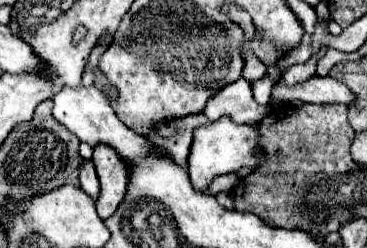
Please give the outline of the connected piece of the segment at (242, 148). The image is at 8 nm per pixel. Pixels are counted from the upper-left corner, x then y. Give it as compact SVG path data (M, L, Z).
M222 117L206 125L206 129L198 129L198 133L194 133L194 145L188 157L188 175L190 175L192 187L196 191L204 191L206 185L210 185L210 181L216 175L234 173L242 167L260 167L262 159L258 157L258 151L260 151L258 131L260 131L258 125L236 125L230 117Z

